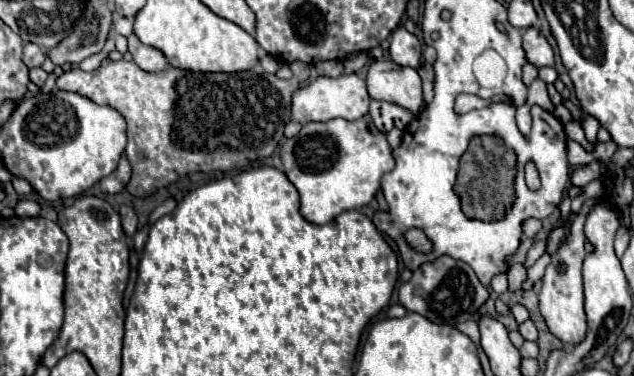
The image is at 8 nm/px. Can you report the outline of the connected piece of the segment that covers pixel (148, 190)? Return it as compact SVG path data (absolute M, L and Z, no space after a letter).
M110 60L94 72L82 72L80 68L76 68L60 76L56 84L60 90L76 92L96 104L108 104L124 116L128 124L126 158L132 166L132 178L126 184L126 190L136 198L154 194L192 172L228 172L252 166L268 158L276 150L278 142L284 136L284 126L292 118L292 92L298 88L296 78L280 80L278 76L260 72L256 68L234 74L196 74L190 70L166 68L164 72L150 74L138 68L134 62Z

